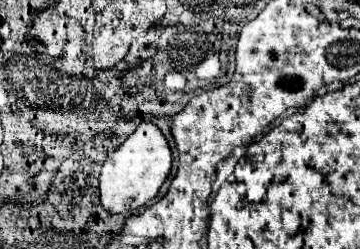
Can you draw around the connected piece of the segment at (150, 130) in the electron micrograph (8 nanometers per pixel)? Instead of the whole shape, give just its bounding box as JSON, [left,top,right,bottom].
[99,123,171,217]

